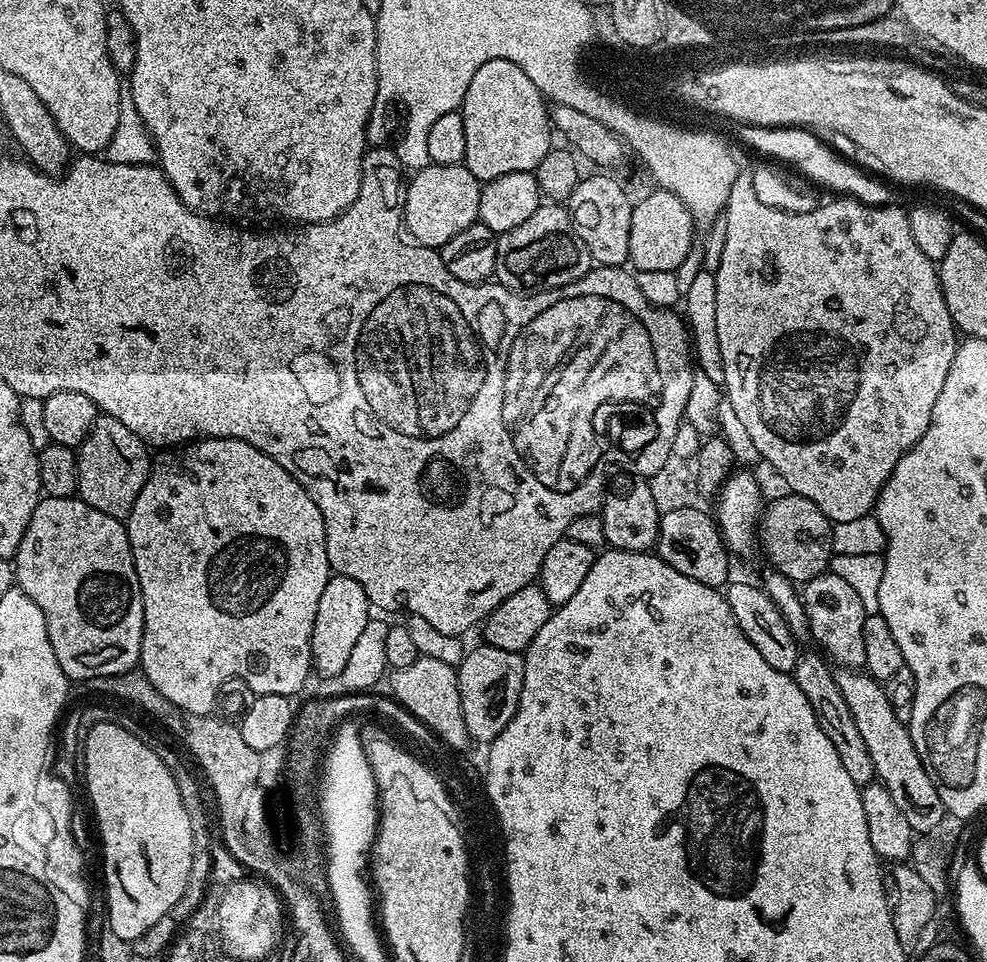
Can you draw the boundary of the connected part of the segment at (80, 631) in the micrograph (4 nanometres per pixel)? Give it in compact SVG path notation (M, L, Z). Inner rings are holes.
M44 496L34 510L14 557L15 587L25 592L42 610L46 630L54 646L54 658L69 681L93 681L98 674L117 676L140 663L144 633L144 599L130 550L127 527L110 514L94 510L76 496Z

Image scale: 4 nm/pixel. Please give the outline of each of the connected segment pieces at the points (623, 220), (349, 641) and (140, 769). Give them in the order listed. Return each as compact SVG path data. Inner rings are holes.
M585 175L574 194L566 202L568 216L572 220L574 230L582 242L586 242L586 250L590 250L593 261L606 268L619 268L629 263L630 250L630 214L633 201L628 200L624 188L615 180L615 175Z
M329 575L326 590L322 590L322 598L318 602L318 614L314 614L312 666L317 677L340 677L342 669L350 659L352 647L357 644L362 630L366 630L369 619L370 605L366 598L366 590L362 590L362 586L354 582L354 578Z
M94 726L84 738L82 752L83 749L84 780L100 823L100 840L104 843L104 880L108 883L106 924L118 938L133 940L146 934L146 930L182 898L182 890L186 890L192 861L190 818L170 772L160 768L160 760L156 760L148 748L140 748L128 732Z

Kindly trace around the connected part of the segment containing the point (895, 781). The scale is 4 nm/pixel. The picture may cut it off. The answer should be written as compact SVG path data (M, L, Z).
M837 667L835 669L838 690L842 690L842 698L846 698L846 706L850 706L850 714L854 714L854 722L862 733L862 742L866 742L866 750L870 750L870 762L875 779L890 790L890 798L906 822L910 822L913 833L927 834L938 828L946 820L944 803L938 798L938 790L934 790L934 782L930 782L930 774L926 774L926 765L918 758L918 750L908 733L908 725L894 718L894 710L890 710L890 701L884 693L881 681L868 675L863 670Z

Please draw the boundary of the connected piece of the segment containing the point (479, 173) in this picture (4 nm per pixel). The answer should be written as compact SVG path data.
M495 60L478 66L462 105L466 126L464 167L481 182L502 178L502 174L535 173L538 162L554 147L549 109L538 86L514 62Z

